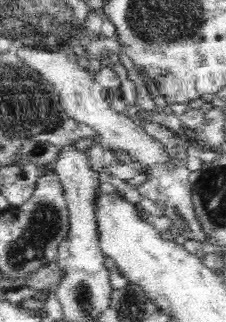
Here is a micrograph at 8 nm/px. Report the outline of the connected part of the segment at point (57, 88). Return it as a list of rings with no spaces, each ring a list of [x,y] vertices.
[[[24,45],[17,47],[16,55],[31,68],[34,68],[47,82],[53,86],[54,92],[60,99],[61,108],[72,118],[80,123],[89,125],[101,137],[101,145],[113,150],[124,150],[132,159],[142,165],[168,165],[174,162],[166,144],[156,140],[146,133],[144,125],[134,123],[126,114],[116,112],[110,107],[111,93],[102,89],[93,80],[92,70],[86,70],[78,64],[74,56],[68,55],[57,49],[42,50]]]

